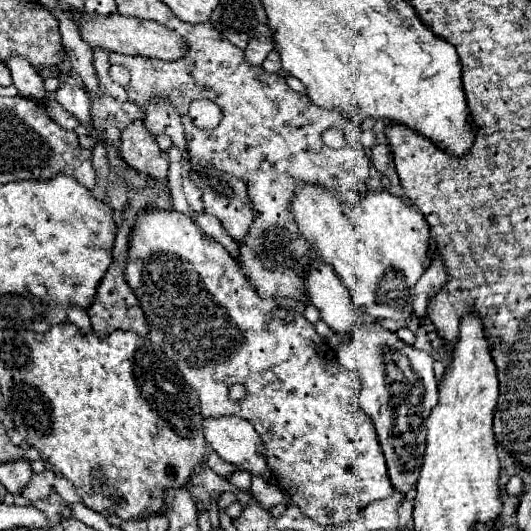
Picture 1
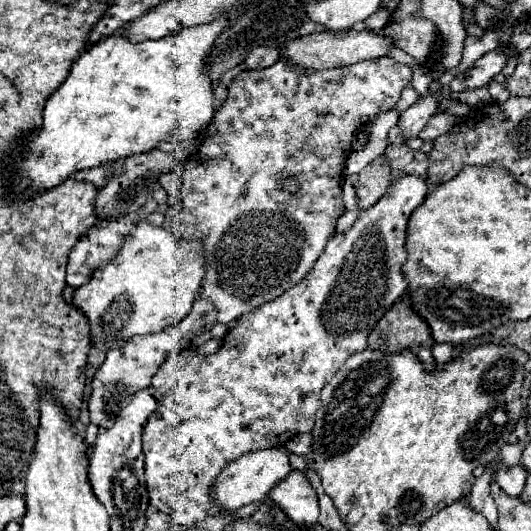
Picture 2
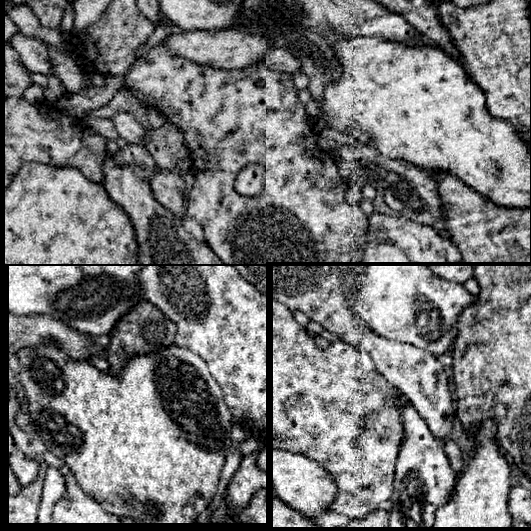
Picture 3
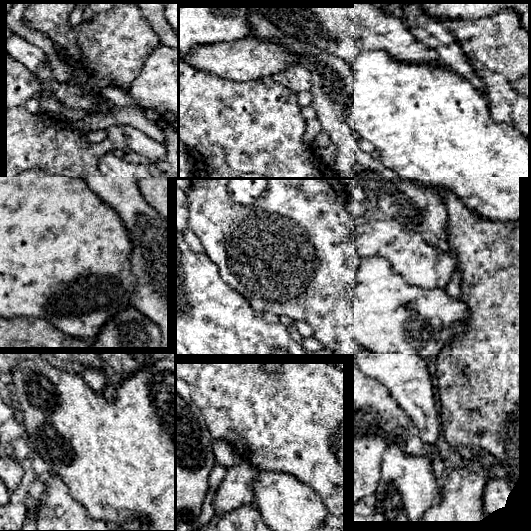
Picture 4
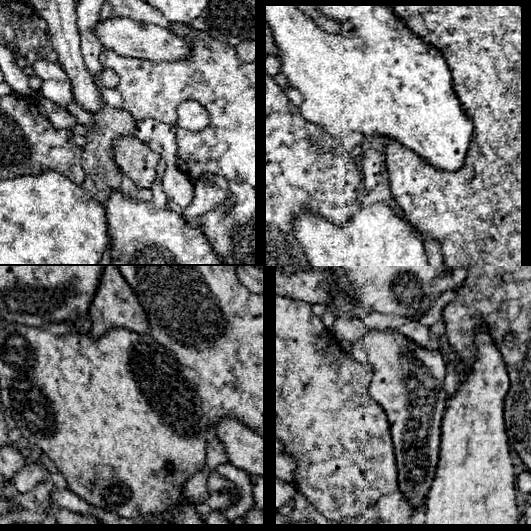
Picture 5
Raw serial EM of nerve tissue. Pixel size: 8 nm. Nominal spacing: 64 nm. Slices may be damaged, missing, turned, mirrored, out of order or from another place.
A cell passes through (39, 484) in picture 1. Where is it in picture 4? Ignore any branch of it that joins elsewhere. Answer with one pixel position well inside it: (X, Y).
(11, 472)

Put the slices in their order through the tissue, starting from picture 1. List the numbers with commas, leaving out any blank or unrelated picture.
1, 5, 2, 3, 4

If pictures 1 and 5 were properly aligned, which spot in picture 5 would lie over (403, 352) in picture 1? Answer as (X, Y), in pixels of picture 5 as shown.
(413, 345)

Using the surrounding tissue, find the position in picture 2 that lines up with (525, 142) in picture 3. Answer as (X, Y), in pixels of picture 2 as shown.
(3, 146)

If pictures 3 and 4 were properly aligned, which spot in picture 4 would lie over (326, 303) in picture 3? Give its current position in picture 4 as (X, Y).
(318, 310)

